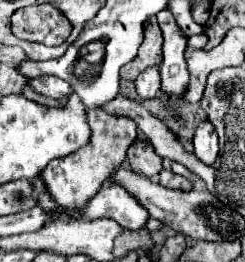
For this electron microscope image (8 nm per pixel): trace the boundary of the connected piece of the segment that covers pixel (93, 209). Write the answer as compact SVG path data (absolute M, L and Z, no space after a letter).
M106 182L104 188L94 196L94 200L88 202L88 206L80 214L78 212L72 214L76 218L86 220L108 216L114 218L126 230L140 230L148 220L148 212L142 210L142 204L138 204L138 200L134 200L134 196L126 192L126 188L114 182Z

